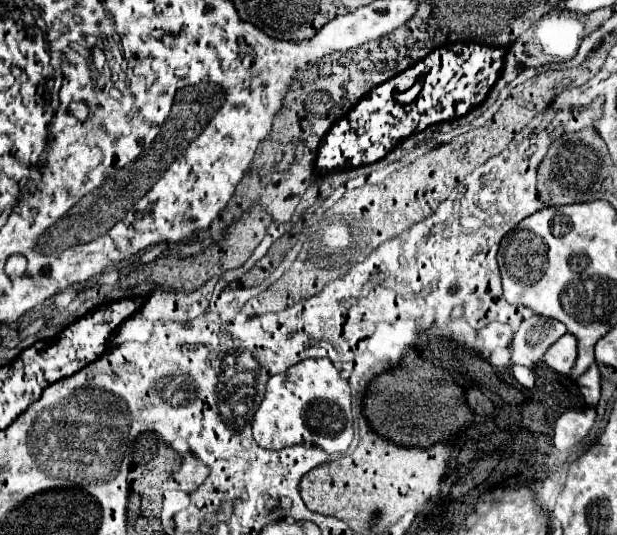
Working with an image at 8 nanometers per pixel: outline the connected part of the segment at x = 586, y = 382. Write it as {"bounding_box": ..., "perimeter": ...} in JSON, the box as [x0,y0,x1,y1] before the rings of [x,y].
{"bounding_box":[579,363,601,407],"perimeter":[[[593,363],[585,373],[583,377],[579,377],[579,389],[585,397],[585,403],[589,407],[595,407],[597,401],[599,401],[599,391],[601,391],[601,373],[599,373],[599,365]]]}

